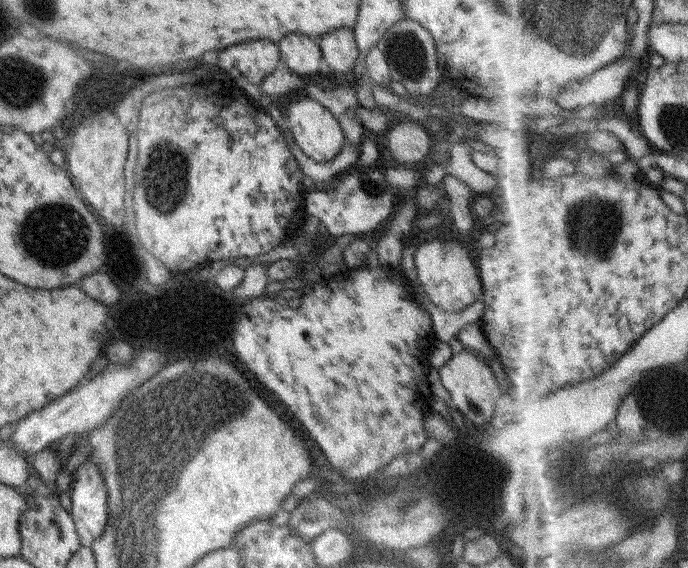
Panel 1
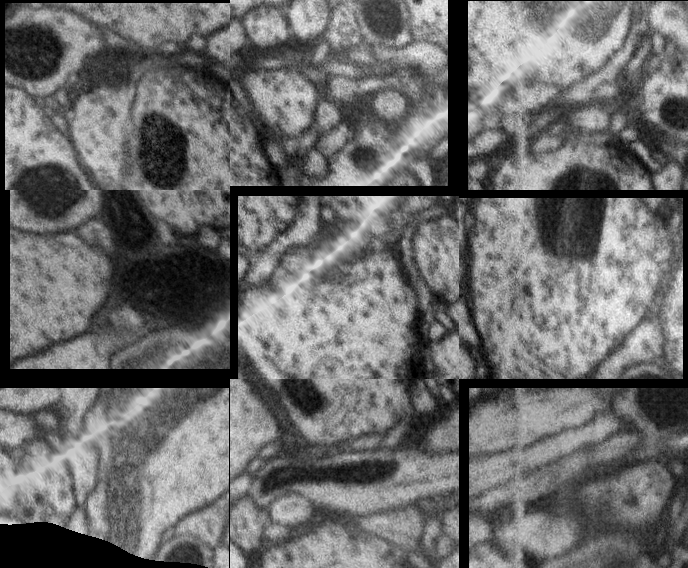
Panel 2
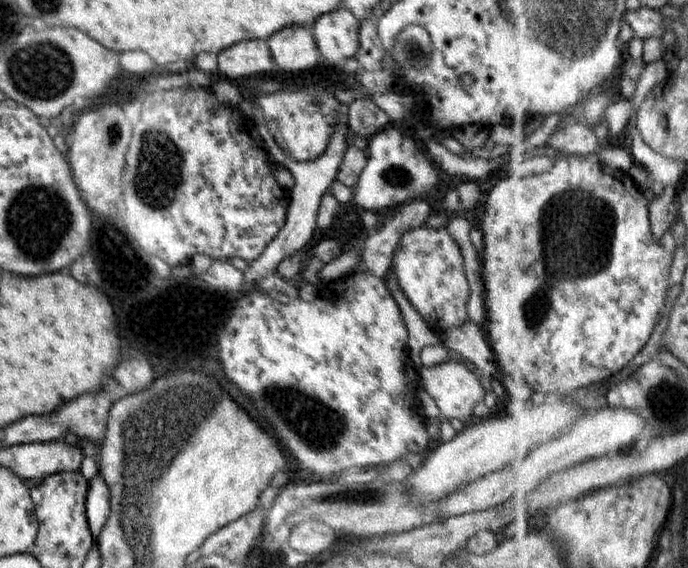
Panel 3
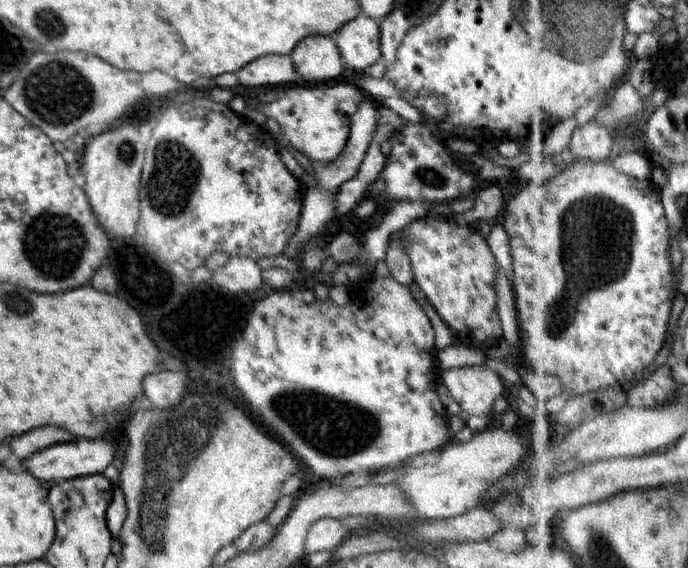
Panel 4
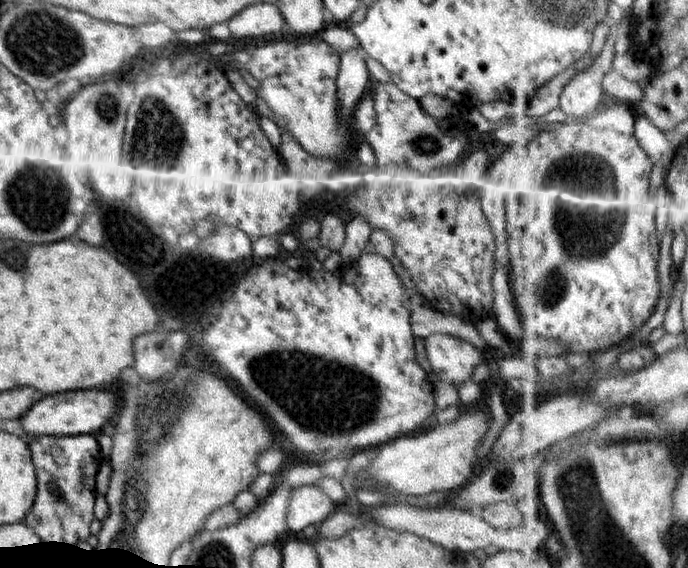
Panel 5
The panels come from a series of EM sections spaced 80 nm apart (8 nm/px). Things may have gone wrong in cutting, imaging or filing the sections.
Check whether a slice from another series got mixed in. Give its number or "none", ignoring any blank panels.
none

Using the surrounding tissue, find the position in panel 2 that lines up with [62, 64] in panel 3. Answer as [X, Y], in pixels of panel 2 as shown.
[54, 43]

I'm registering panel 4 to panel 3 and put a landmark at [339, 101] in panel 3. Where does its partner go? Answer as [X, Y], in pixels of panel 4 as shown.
[360, 109]

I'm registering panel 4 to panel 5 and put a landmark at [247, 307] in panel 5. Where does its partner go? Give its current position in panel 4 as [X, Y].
[256, 342]

